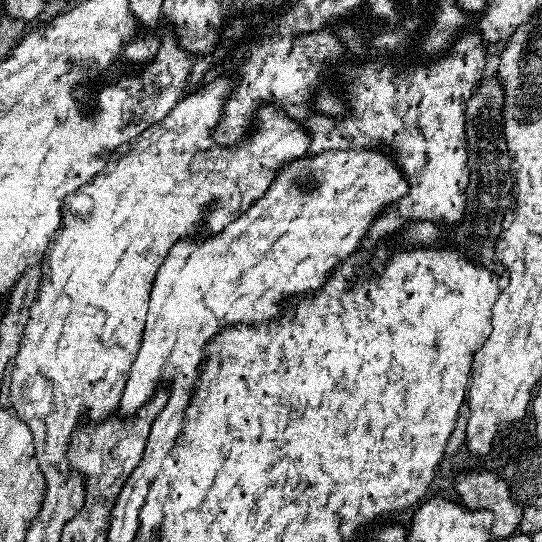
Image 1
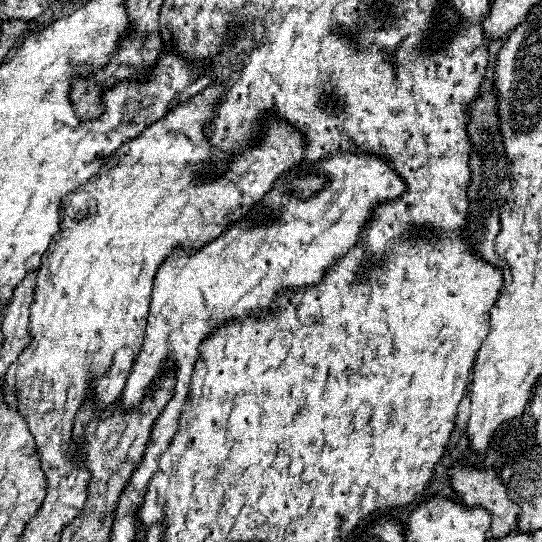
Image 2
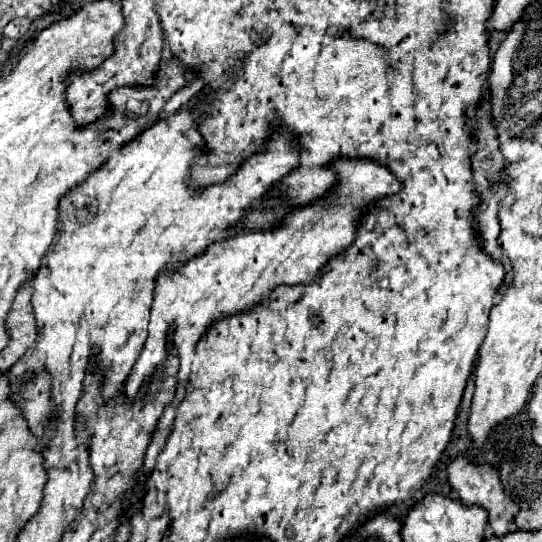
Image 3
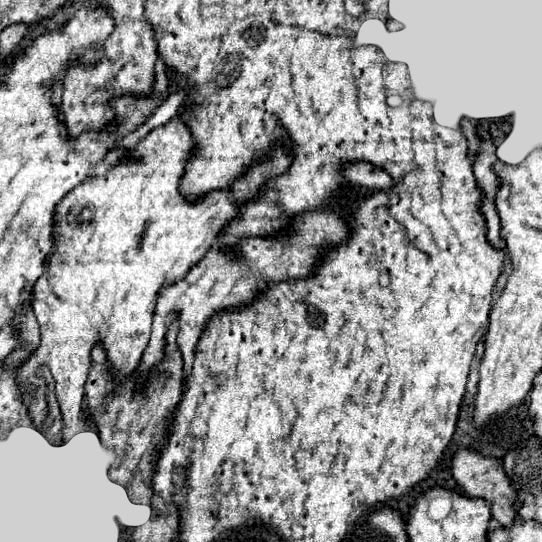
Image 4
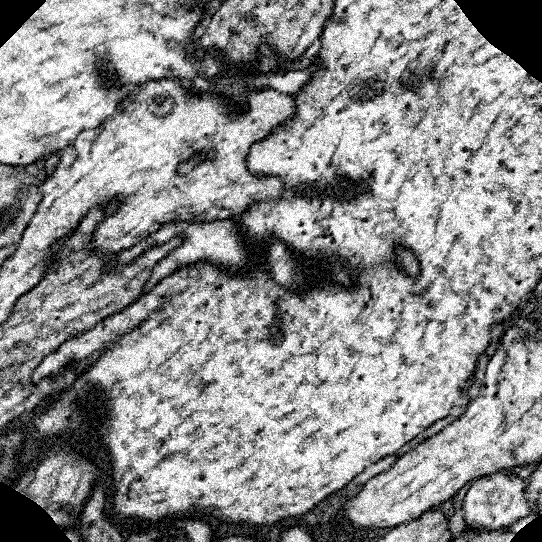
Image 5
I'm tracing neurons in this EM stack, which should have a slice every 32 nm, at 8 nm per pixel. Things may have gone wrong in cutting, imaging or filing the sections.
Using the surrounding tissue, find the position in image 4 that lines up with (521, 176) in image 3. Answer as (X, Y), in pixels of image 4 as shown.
(519, 170)

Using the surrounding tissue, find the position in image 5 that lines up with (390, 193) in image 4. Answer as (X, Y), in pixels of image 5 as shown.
(412, 288)

